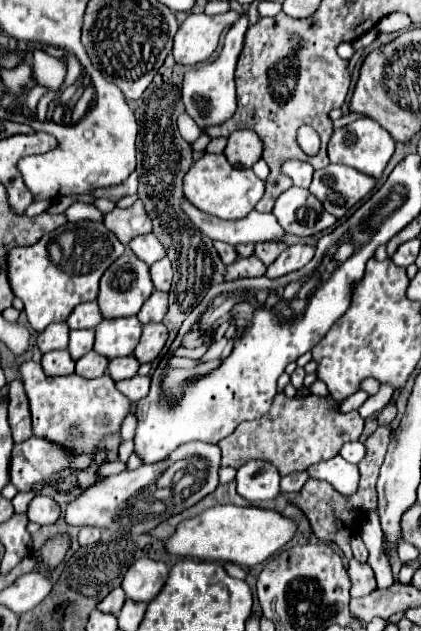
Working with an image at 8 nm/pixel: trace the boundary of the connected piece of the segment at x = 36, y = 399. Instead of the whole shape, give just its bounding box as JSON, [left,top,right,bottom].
[19,360,131,456]

